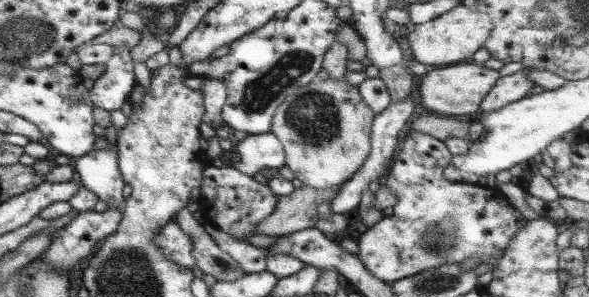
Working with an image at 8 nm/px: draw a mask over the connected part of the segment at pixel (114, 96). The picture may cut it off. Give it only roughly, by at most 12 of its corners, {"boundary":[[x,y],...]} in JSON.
{"boundary":[[127,47],[94,80],[93,107],[120,110],[137,85]]}

